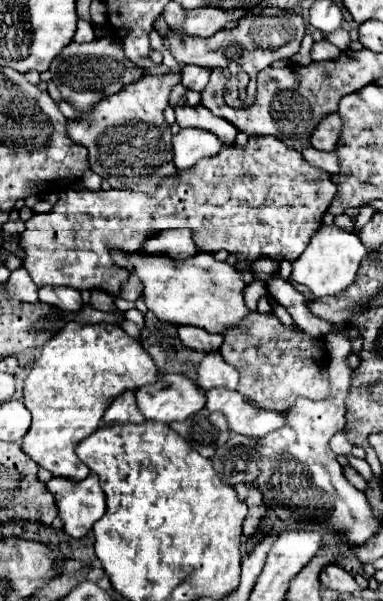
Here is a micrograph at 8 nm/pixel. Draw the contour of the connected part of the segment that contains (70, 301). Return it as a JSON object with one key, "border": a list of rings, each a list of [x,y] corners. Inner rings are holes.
{"border":[[[65,286],[39,288],[39,302],[57,306],[57,308],[67,310],[67,312],[77,312],[83,306],[79,292],[75,288],[65,288]]]}

